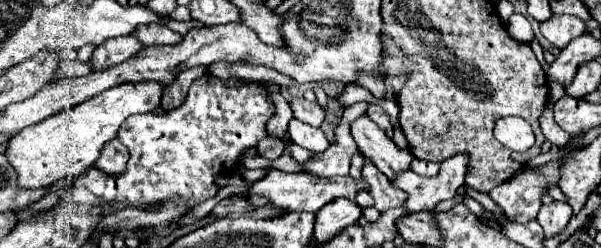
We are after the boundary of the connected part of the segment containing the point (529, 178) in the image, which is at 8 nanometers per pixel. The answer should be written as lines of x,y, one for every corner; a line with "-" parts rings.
562,153
560,159
546,163
540,171
534,171
534,169
520,171
510,181
488,191
490,199
496,201
504,209
504,213
516,223
526,223
536,219
542,207
540,197
546,193
548,183
554,183
554,185
558,183
562,159
566,159
568,155
570,153

